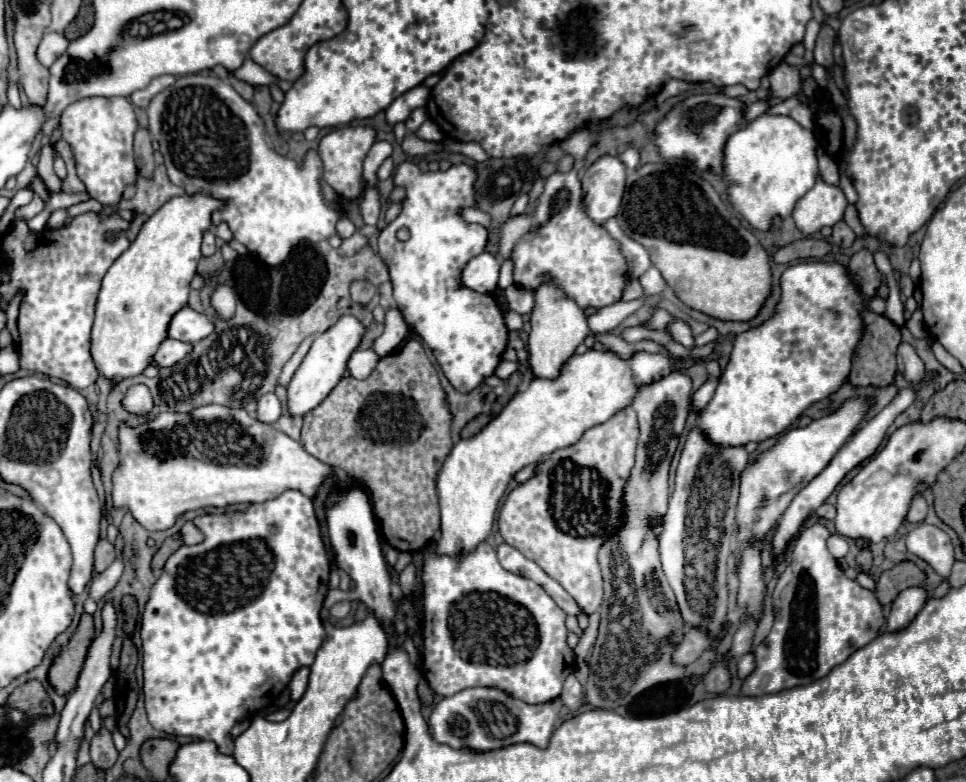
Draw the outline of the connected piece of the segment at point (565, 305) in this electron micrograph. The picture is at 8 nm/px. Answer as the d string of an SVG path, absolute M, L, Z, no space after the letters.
M544 278L544 282L534 290L534 308L530 312L530 324L532 332L528 338L528 356L530 356L530 370L534 376L540 378L556 378L560 374L562 364L574 354L576 346L584 342L584 338L590 334L590 328L586 324L584 310L564 292L560 292L560 286L552 278Z

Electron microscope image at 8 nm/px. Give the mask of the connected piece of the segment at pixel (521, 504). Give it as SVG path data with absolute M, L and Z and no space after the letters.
M624 408L608 422L586 430L576 444L538 462L534 476L506 496L502 514L498 514L498 530L504 542L536 560L576 600L584 614L592 614L602 602L604 580L598 550L624 522L624 484L634 468L636 442L636 412Z

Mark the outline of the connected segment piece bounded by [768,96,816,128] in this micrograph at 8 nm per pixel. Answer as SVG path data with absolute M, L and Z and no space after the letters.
M792 96L792 98L776 104L776 106L770 106L768 112L770 114L786 114L786 116L792 116L804 128L814 128L816 126L816 120L814 120L814 114L812 114L810 106L806 102L802 102L798 96Z

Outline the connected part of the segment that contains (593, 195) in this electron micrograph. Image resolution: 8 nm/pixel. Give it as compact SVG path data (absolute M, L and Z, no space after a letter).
M604 154L584 174L584 206L596 224L616 216L626 186L626 166L620 158Z

